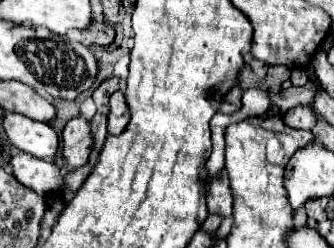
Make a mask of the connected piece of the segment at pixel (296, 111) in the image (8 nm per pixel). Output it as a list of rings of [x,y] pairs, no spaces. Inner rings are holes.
[[[301,105],[289,109],[285,113],[283,121],[285,121],[285,125],[291,125],[293,129],[313,129],[317,123],[313,111],[309,107],[301,107]]]

